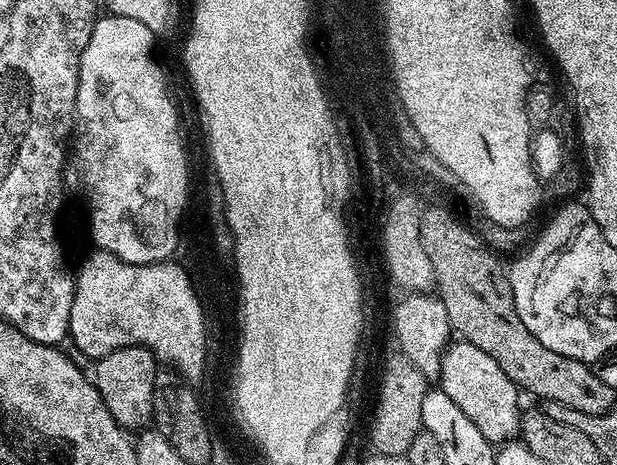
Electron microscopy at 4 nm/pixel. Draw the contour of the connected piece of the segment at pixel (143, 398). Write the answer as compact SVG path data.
M142 345L122 347L95 362L94 384L106 403L106 411L114 415L120 428L125 431L140 431L153 420L158 362L152 352Z

